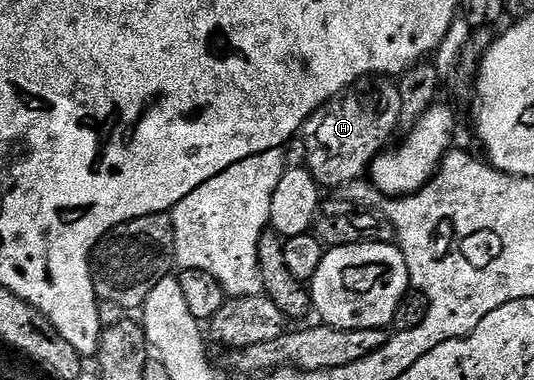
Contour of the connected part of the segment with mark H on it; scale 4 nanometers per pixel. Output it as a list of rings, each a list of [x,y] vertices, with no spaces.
[[[367,77],[359,79],[341,97],[325,103],[306,123],[306,160],[305,166],[314,174],[319,188],[346,187],[369,172],[373,162],[383,154],[386,142],[395,137],[400,121],[401,95],[398,83],[390,77]]]

